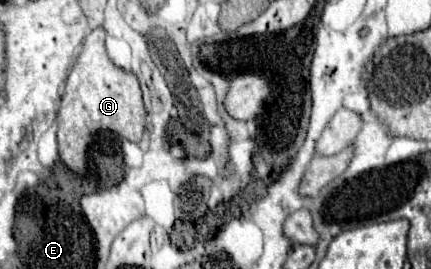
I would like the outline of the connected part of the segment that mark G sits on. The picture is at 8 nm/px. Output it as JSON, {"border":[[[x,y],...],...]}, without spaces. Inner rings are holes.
{"border":[[[97,27],[85,37],[83,49],[69,71],[61,97],[61,109],[57,113],[59,157],[71,171],[79,175],[87,171],[87,147],[91,143],[91,135],[101,129],[115,131],[125,139],[139,143],[145,133],[145,107],[137,77],[117,67],[109,55],[105,55],[105,29]]]}

